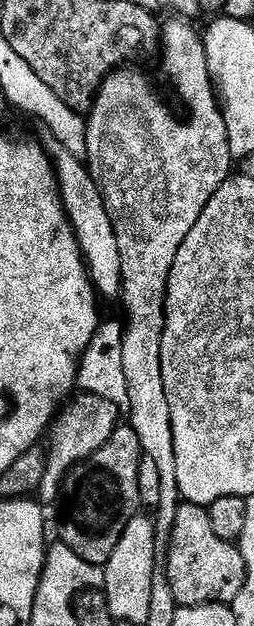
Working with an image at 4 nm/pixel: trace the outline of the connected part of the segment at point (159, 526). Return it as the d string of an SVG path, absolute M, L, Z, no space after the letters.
M178 16L168 17L161 26L161 51L163 50L163 70L171 77L171 82L175 85L175 90L179 93L179 98L183 101L183 106L187 109L187 118L178 118L165 103L159 99L157 91L151 87L151 82L143 74L138 74L132 68L119 68L107 75L107 79L99 86L99 94L95 97L95 102L91 105L87 119L87 157L85 159L93 176L93 180L97 184L97 188L101 192L101 196L105 200L105 208L109 212L109 220L113 220L113 232L117 232L117 248L121 248L121 276L123 277L123 293L121 295L121 303L127 309L127 318L125 317L125 325L123 328L123 361L125 367L125 384L129 384L129 400L125 407L126 413L131 413L129 425L133 428L133 432L137 432L137 440L141 440L141 448L144 454L148 454L150 458L157 464L157 473L161 475L161 504L154 507L153 521L155 524L155 545L156 547L166 547L171 540L173 532L173 520L177 520L177 512L181 505L181 495L179 493L179 485L177 484L177 456L173 452L173 424L171 423L171 413L169 412L169 396L165 396L165 380L161 376L161 340L165 332L165 304L167 303L167 281L169 280L169 272L173 268L173 260L177 260L177 252L181 248L181 244L185 244L185 236L189 236L189 232L193 232L193 224L197 224L197 220L201 216L201 212L205 208L205 204L209 204L209 200L213 196L213 192L217 192L217 188L221 188L221 184L232 177L233 159L229 152L229 132L225 128L225 120L223 119L223 108L216 95L215 87L211 85L211 77L209 76L209 64L205 60L205 44L203 43L202 33L197 29L194 30L192 23L188 19Z

